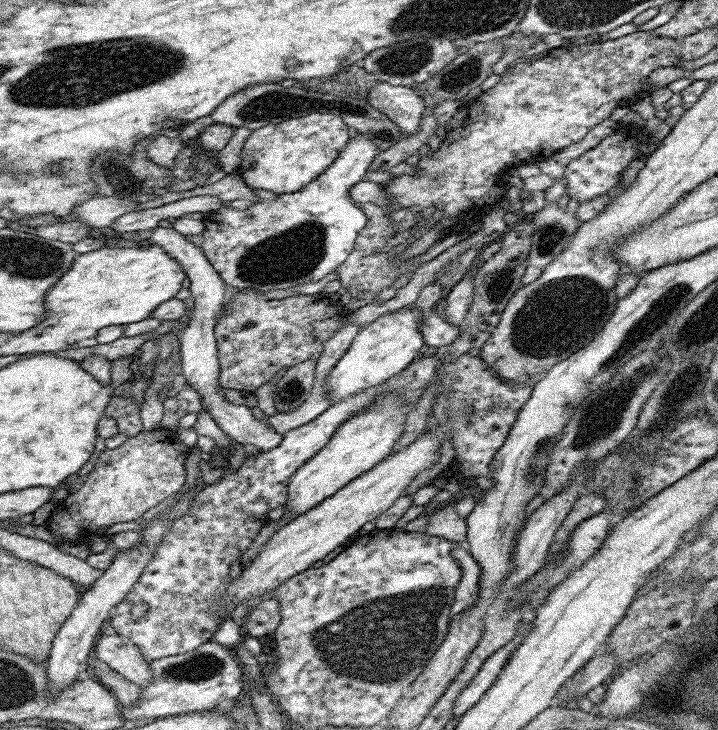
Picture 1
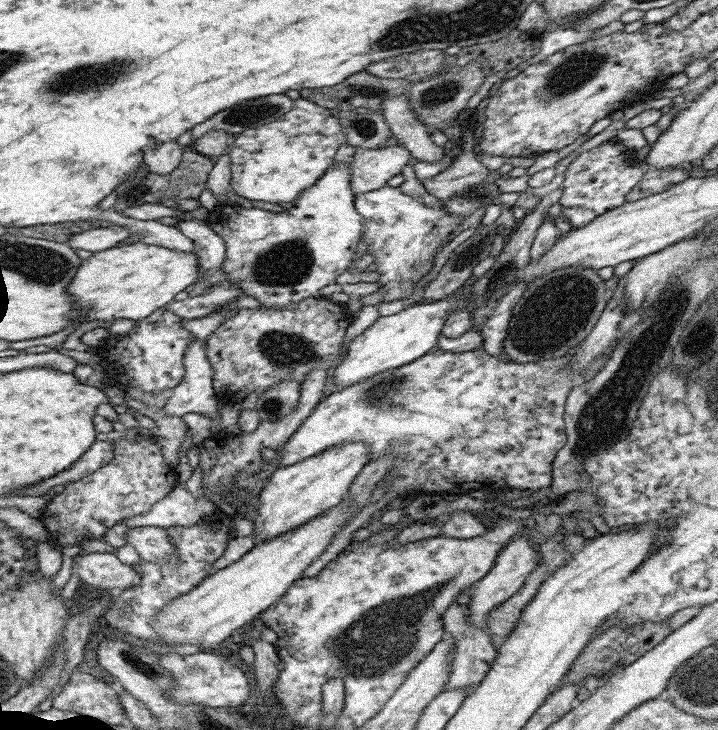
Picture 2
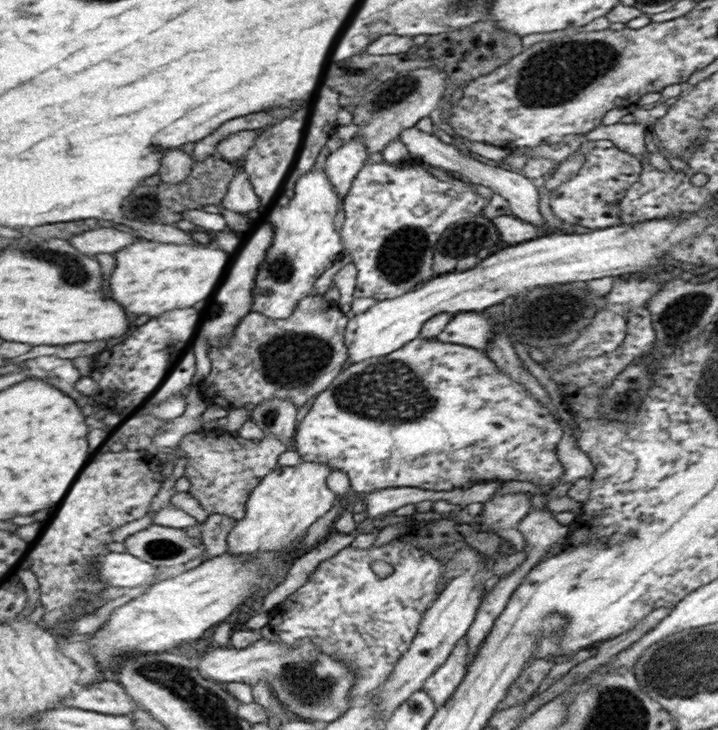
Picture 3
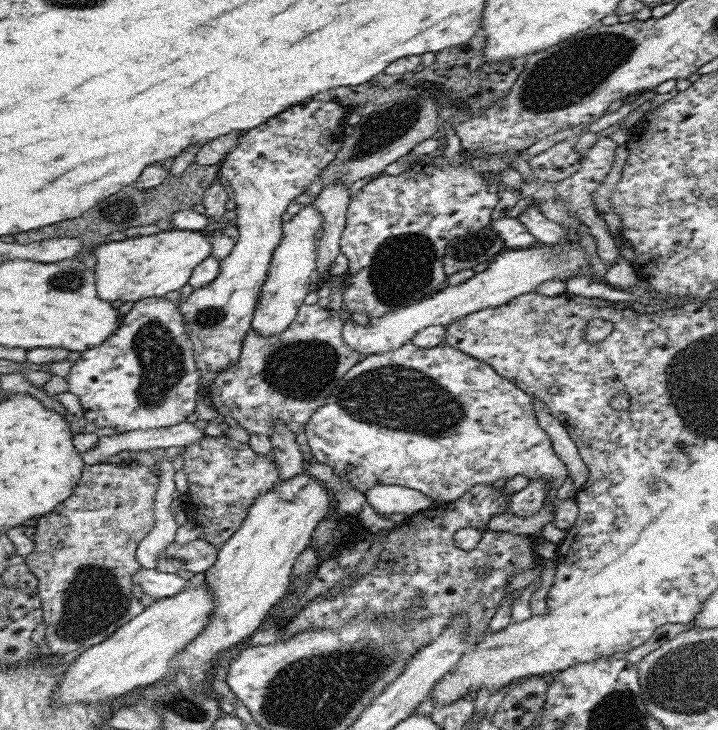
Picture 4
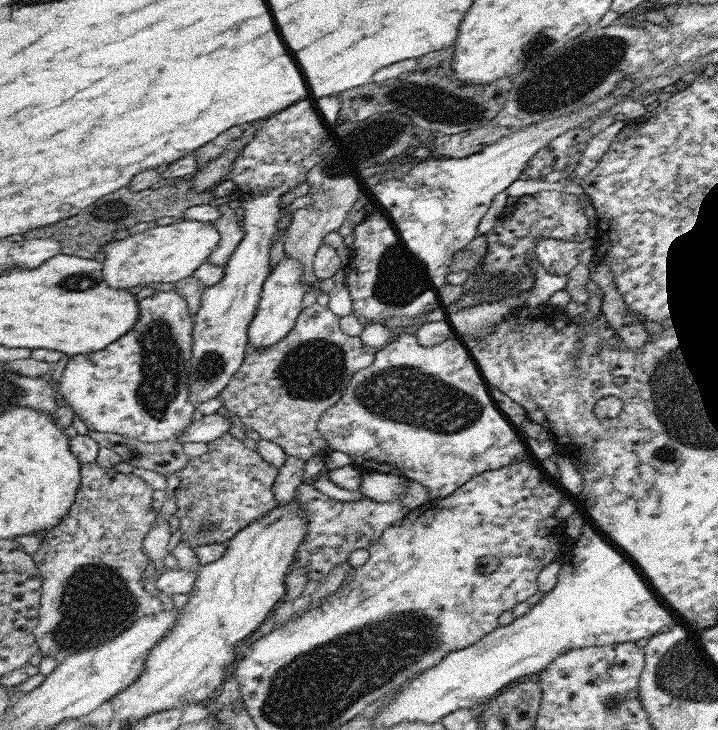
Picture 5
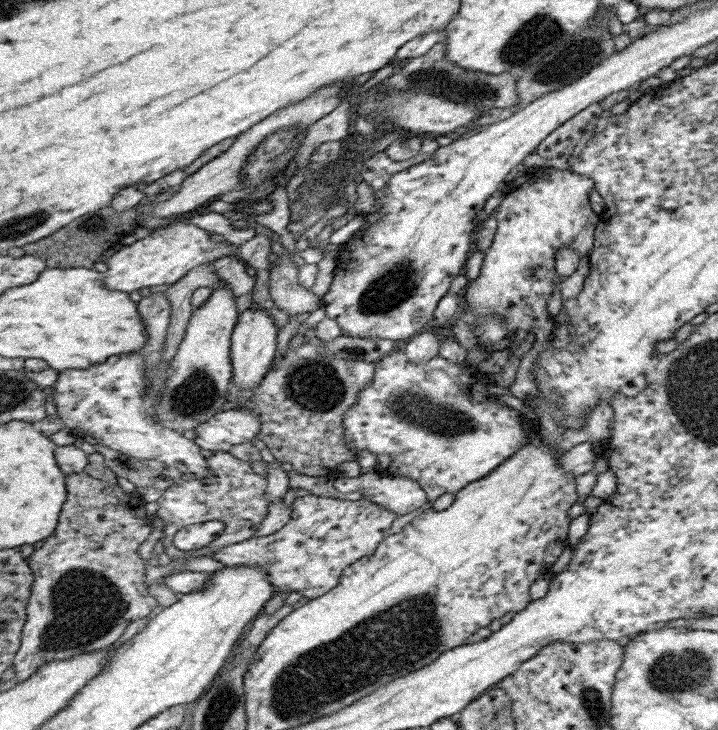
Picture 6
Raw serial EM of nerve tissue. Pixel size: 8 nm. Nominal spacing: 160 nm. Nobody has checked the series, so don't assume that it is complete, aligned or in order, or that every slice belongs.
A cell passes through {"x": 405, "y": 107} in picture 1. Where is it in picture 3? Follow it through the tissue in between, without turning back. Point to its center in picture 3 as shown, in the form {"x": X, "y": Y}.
{"x": 521, "y": 195}

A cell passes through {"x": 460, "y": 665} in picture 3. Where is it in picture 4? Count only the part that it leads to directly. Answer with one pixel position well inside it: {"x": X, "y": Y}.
{"x": 451, "y": 717}

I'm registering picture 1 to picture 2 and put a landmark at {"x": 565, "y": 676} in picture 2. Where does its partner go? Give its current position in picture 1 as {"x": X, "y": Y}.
{"x": 564, "y": 676}

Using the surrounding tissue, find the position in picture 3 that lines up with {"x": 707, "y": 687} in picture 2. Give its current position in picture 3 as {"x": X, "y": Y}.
{"x": 690, "y": 673}

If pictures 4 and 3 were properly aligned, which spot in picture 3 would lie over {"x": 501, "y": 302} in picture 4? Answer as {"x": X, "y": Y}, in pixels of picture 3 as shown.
{"x": 498, "y": 297}

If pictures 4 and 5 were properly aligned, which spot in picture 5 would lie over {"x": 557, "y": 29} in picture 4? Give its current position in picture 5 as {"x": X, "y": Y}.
{"x": 553, "y": 32}

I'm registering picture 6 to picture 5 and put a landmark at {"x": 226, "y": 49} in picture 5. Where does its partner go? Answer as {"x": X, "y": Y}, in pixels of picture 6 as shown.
{"x": 226, "y": 63}

